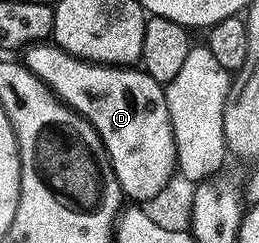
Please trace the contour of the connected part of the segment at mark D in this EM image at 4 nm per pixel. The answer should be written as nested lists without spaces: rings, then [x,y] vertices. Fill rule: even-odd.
[[[52,43],[30,45],[24,50],[23,63],[60,99],[68,109],[75,110],[99,135],[109,156],[111,167],[121,184],[121,192],[133,203],[148,203],[163,191],[177,167],[177,148],[167,111],[165,85],[157,82],[141,67],[100,65],[94,61],[81,61]]]

